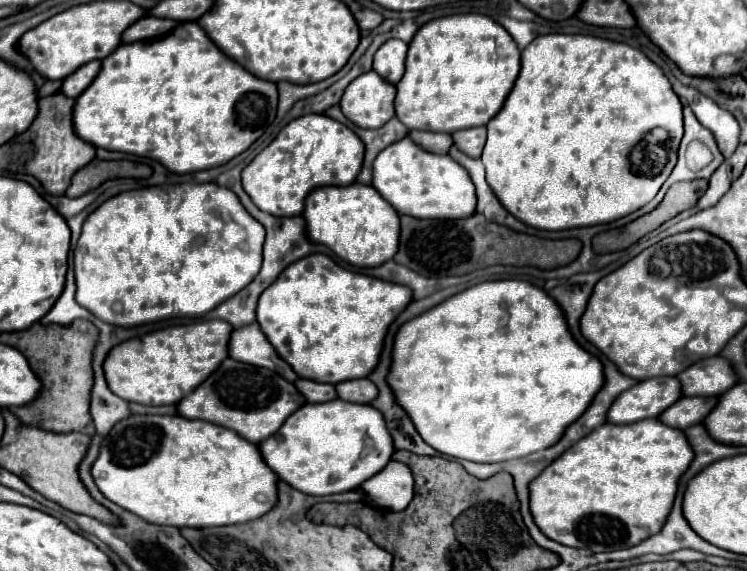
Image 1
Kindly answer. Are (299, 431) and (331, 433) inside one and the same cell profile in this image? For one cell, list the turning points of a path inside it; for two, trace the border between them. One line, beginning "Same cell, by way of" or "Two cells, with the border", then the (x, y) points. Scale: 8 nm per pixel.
Same cell, by way of (317, 436)

